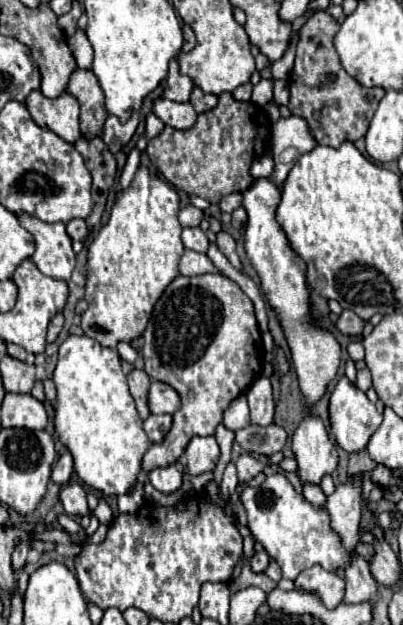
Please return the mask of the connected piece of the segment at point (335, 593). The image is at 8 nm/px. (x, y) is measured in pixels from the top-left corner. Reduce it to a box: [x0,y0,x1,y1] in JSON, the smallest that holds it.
[295,565,345,609]

